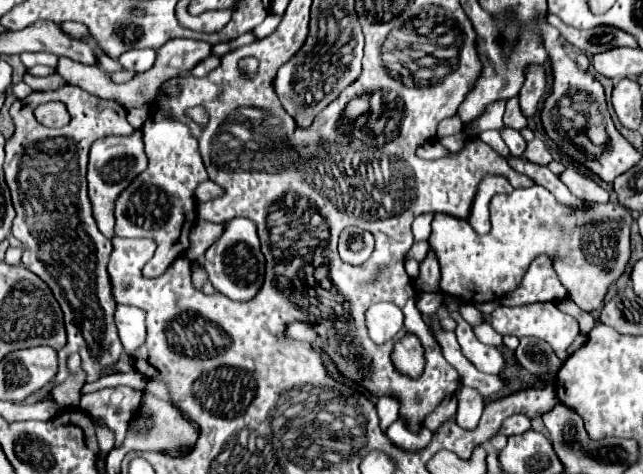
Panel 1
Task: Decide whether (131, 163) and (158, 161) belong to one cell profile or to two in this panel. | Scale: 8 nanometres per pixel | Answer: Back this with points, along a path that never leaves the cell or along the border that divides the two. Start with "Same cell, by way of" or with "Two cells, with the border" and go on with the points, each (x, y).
Two cells, with the border (115, 235), (114, 202), (133, 182), (133, 179), (145, 171), (149, 165), (149, 158), (144, 150), (141, 131)

